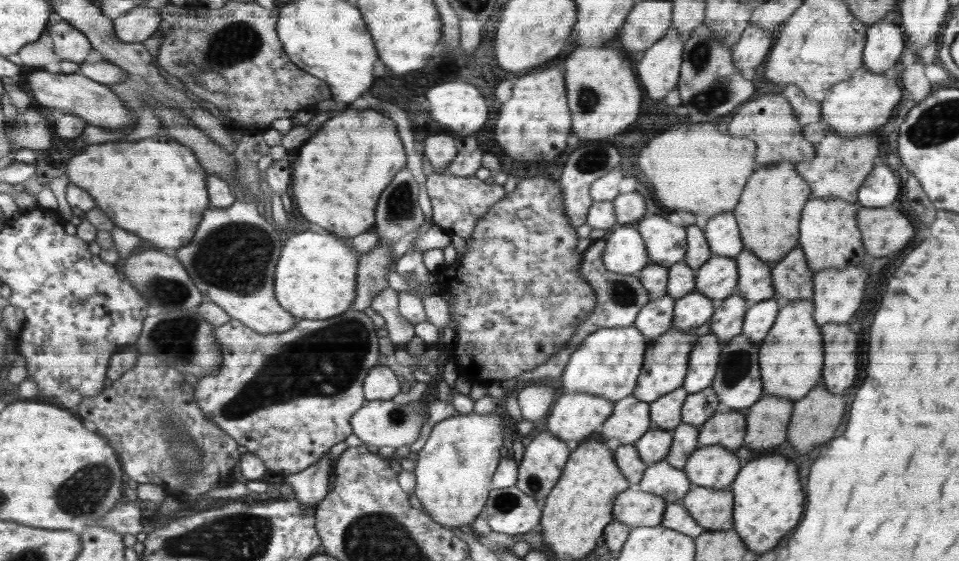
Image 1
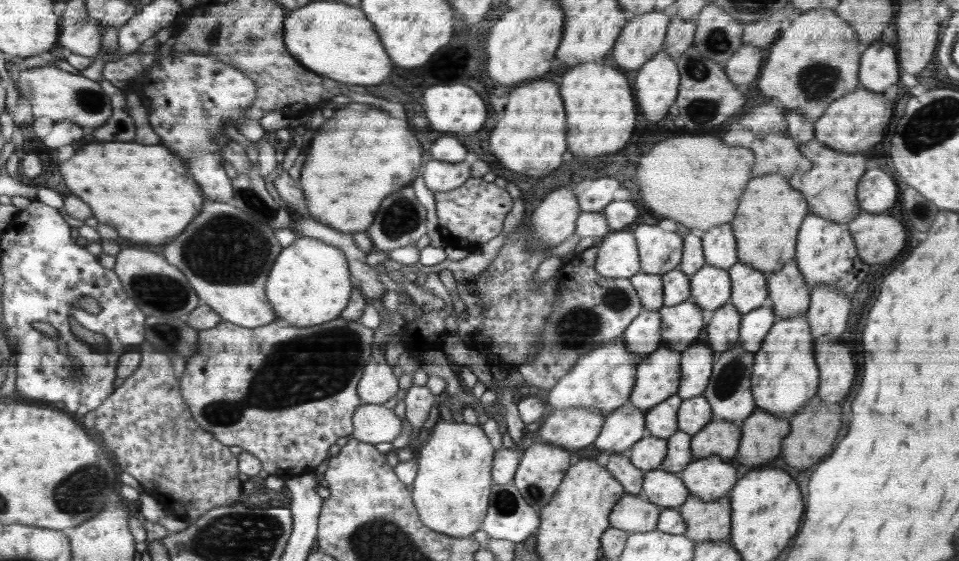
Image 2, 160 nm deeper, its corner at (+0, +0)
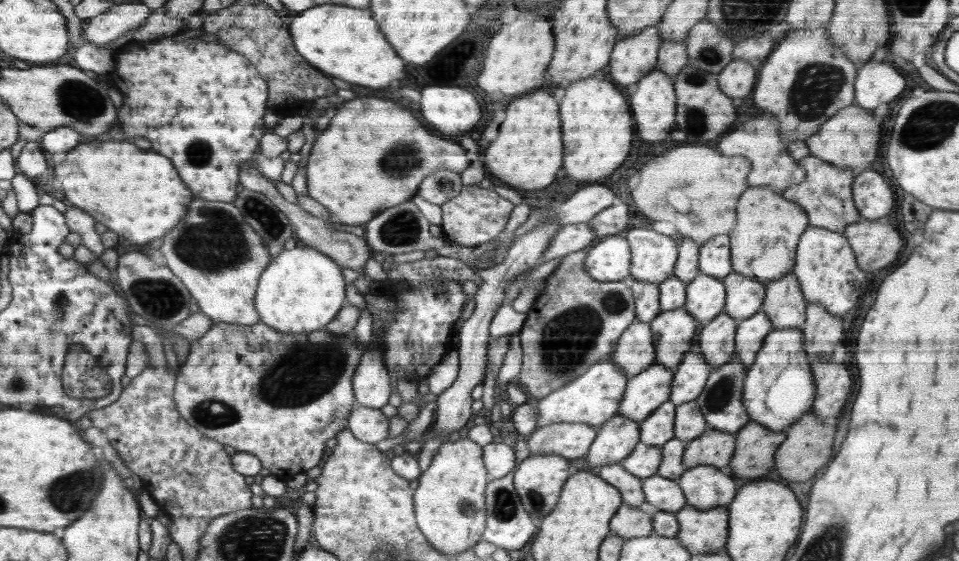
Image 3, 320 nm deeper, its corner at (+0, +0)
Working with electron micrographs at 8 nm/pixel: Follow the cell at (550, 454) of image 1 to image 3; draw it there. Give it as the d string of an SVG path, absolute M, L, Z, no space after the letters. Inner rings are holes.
M553 453L550 455L530 455L512 470L513 486L521 497L521 503L528 516L535 520L534 524L536 524L536 520L539 520L540 523L540 520L548 516L556 506L562 488L568 480L568 466L570 466L570 460Z

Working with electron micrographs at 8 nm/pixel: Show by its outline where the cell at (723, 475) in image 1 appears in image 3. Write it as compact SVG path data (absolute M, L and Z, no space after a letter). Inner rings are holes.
M700 465L686 469L679 479L686 501L698 510L729 505L736 496L736 482L725 470L715 466Z

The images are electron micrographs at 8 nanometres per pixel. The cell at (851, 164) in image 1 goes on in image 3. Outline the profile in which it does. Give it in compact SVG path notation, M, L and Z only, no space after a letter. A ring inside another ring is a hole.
M810 154L798 163L805 170L803 181L786 189L781 195L790 202L798 203L806 211L809 226L821 226L843 234L848 225L862 219L853 201L851 186L855 177L852 169L838 168Z

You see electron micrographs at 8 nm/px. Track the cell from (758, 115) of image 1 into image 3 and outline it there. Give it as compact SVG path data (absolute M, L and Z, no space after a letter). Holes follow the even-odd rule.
M764 115L754 118L754 122L746 122L742 130L736 130L720 140L720 152L726 156L744 156L751 162L751 169L747 176L749 187L769 186L780 193L796 186L803 181L805 170L788 153L788 143L779 135L778 118Z

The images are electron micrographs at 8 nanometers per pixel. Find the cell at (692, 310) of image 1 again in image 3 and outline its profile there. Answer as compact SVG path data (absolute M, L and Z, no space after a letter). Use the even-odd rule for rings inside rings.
M684 307L667 310L651 320L656 342L656 362L672 367L676 372L685 353L694 348L692 338L698 322Z

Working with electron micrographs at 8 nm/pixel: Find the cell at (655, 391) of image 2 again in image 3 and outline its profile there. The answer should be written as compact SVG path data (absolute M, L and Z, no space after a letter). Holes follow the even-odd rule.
M655 362L640 374L629 377L625 396L617 414L638 422L646 421L670 400L675 371Z

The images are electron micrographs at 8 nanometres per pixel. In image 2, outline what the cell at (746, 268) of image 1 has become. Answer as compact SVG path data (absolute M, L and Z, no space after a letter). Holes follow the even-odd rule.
M744 262L733 264L727 271L731 280L729 303L741 315L762 306L768 298L768 274Z

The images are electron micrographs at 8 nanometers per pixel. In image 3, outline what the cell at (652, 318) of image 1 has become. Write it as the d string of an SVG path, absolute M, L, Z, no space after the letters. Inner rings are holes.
M634 322L617 342L613 362L629 376L640 374L656 362L656 342L650 322Z

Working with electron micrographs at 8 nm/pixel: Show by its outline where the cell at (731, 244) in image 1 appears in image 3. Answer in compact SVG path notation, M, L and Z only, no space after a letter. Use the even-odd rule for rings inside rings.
M720 234L701 245L699 265L702 274L723 279L731 273L729 244L729 235Z

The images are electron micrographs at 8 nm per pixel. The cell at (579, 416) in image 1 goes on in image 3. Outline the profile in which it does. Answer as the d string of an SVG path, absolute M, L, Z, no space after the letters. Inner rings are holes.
M560 422L538 427L526 441L531 455L555 453L568 460L574 460L589 453L598 433L598 428L592 424Z

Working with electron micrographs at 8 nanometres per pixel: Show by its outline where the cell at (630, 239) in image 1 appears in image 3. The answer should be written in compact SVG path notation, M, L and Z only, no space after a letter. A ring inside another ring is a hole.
M616 235L593 243L584 265L594 279L606 282L629 279L631 264L629 241L624 235Z

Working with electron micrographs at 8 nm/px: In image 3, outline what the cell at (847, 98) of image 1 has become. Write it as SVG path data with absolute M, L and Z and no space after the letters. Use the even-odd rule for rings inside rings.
M851 104L839 110L832 118L829 118L816 134L810 135L805 140L809 154L824 162L829 162L838 168L850 168L862 170L868 168L876 154L880 144L880 126L874 124L874 112L866 110L857 104Z

